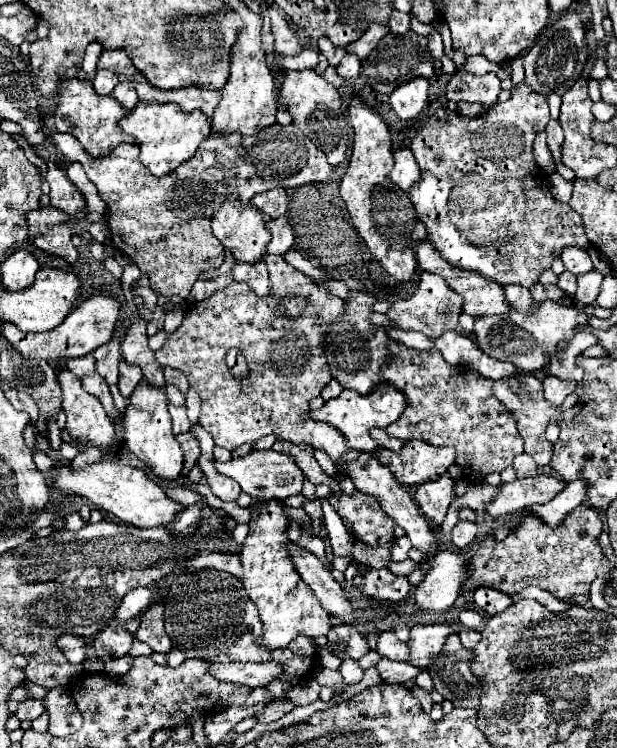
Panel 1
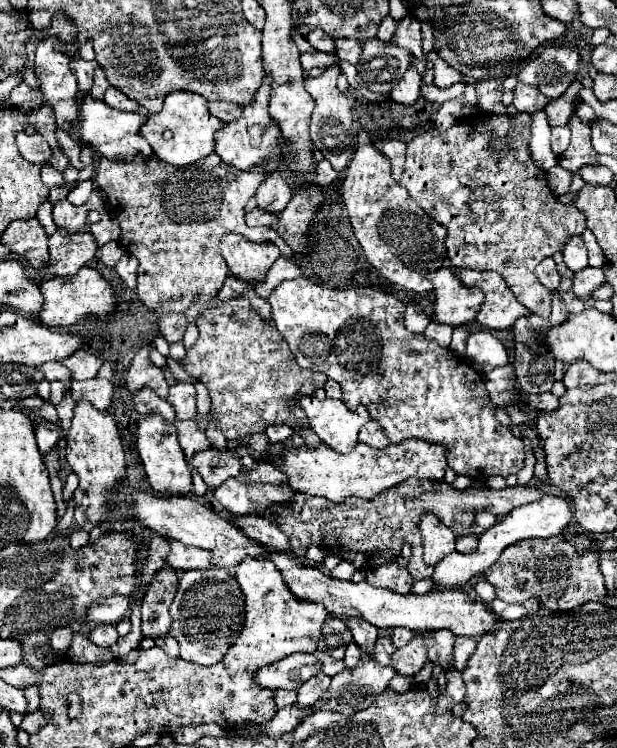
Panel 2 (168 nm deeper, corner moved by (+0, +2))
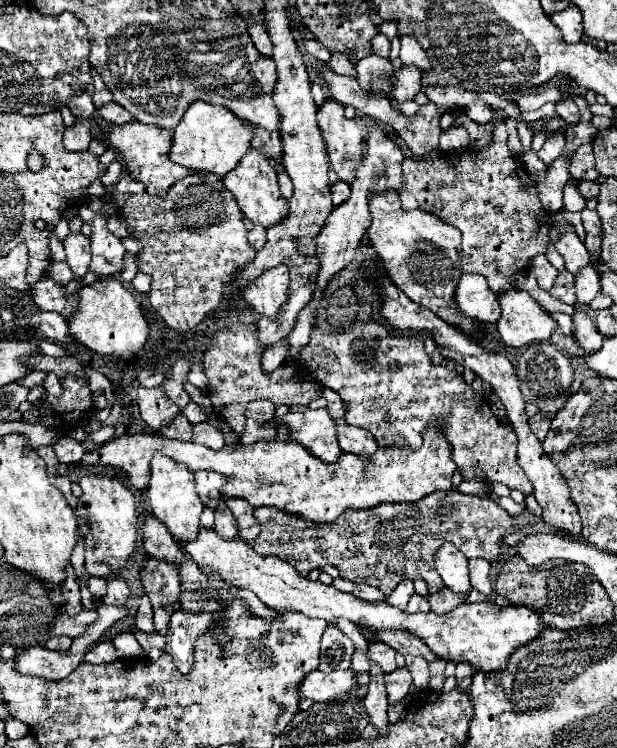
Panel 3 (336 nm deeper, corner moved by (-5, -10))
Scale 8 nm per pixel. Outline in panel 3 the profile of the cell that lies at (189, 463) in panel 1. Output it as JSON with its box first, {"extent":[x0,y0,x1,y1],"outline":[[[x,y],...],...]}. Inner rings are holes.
{"extent":[192,424,224,450],"outline":[[[196,424],[192,430],[192,442],[208,446],[212,450],[222,450],[224,448],[224,440],[222,440],[222,432],[210,424]]]}

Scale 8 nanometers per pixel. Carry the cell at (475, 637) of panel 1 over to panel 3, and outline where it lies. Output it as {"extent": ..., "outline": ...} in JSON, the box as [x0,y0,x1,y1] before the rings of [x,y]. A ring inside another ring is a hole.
{"extent":[456,662,476,692],"outline":[[[458,662],[458,664],[456,664],[456,682],[458,682],[458,688],[462,688],[464,692],[468,692],[474,672],[476,672],[476,668],[474,668],[472,664],[468,664],[468,662]]]}

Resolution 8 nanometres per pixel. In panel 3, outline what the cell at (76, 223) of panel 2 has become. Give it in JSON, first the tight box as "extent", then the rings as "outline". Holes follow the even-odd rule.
{"extent":[64,232,90,278],"outline":[[[70,232],[64,238],[64,250],[66,250],[66,262],[76,274],[76,278],[82,278],[88,274],[90,264],[90,238],[82,232]]]}

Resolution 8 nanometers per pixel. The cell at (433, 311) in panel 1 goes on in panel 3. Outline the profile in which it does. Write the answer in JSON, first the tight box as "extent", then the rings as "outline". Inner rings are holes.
{"extent":[454,274,500,324],"outline":[[[478,274],[460,276],[460,282],[454,292],[454,302],[464,316],[480,324],[494,324],[500,316],[496,294]]]}

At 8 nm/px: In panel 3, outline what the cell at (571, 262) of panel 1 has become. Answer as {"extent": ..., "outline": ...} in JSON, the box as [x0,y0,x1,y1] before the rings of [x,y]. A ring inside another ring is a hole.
{"extent":[552,210,590,274],"outline":[[[558,210],[558,212],[552,212],[552,220],[558,218],[556,222],[556,228],[560,232],[558,240],[556,240],[556,250],[564,256],[566,260],[566,270],[572,272],[572,274],[578,274],[582,268],[586,268],[590,264],[590,254],[584,246],[584,242],[578,238],[574,226],[562,216],[564,210]]]}

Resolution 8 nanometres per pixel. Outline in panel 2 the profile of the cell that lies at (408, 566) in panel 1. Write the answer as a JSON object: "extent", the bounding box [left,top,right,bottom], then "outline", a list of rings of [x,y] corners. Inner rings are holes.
{"extent":[365,562,415,594],"outline":[[[389,562],[389,564],[383,564],[383,566],[375,568],[375,570],[369,570],[365,580],[371,586],[381,586],[381,588],[393,590],[397,594],[409,594],[411,586],[415,582],[411,578],[411,574],[407,572],[407,568],[401,568],[395,562]]]}

